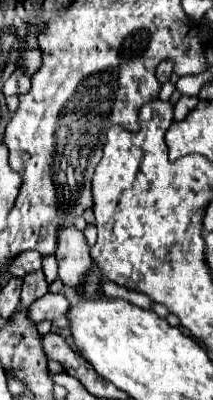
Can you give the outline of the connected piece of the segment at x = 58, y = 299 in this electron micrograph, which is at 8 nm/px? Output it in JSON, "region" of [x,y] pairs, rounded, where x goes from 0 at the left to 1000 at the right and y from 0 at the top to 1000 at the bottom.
{"region":[[[221,735],[183,750],[164,750],[146,765],[136,765],[136,790],[164,810],[183,810],[192,800],[230,800],[230,805],[258,805],[277,810],[286,820],[324,815],[315,810],[315,775],[333,770],[333,755],[286,735]]]}

